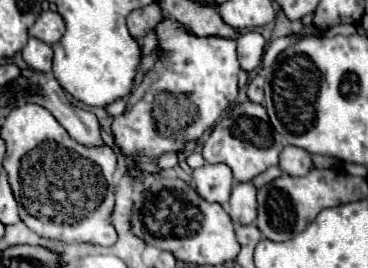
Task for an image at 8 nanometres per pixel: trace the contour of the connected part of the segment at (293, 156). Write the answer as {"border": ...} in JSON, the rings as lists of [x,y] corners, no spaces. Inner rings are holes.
{"border":[[[287,145],[281,151],[279,167],[281,167],[283,173],[287,173],[291,177],[303,177],[313,169],[313,159],[307,151],[303,151],[299,147],[293,147],[293,145]]]}

